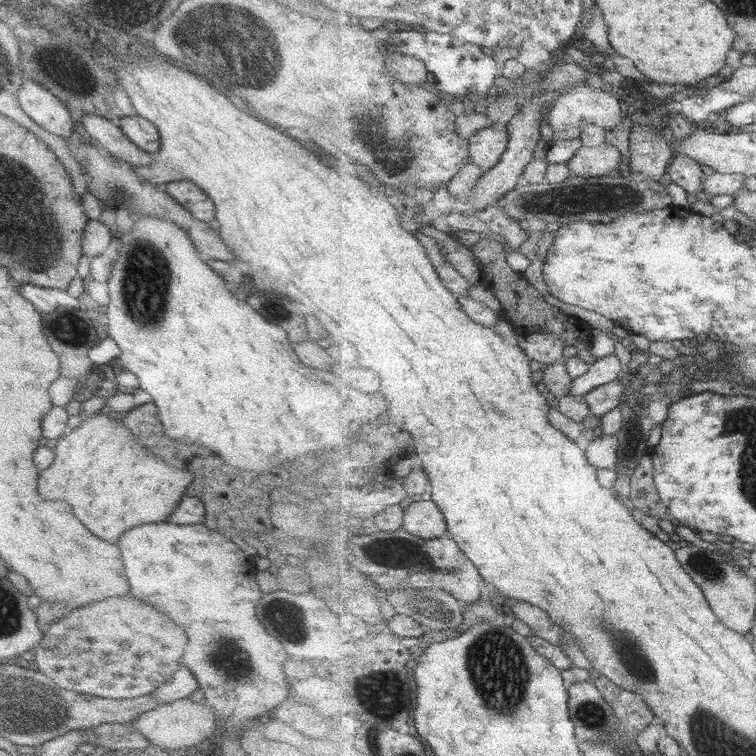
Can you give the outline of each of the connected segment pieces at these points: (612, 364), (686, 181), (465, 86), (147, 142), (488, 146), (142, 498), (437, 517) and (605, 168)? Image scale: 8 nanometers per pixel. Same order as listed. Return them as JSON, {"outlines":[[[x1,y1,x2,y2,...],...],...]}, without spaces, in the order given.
{"outlines":[[[611,353,606,357,599,358,590,365,587,374,574,379,570,394,583,398,598,386,617,380,621,370,623,370,623,362,617,358,617,354]],[[676,154,673,163,668,168,668,181,682,187,687,193,697,196,697,199,711,205,713,196,704,191,703,181,707,176,703,173,701,163,692,156]],[[405,27,395,31,388,38,389,52,406,54,422,60,429,71,428,82,441,93,465,99,467,94,491,95,495,91,495,78,501,74,501,65,495,62,494,55,488,56,479,45,458,39,452,34,435,32,416,27]],[[124,116,119,119,121,132,141,150,156,153,160,147,160,136,154,124,142,116]],[[491,126,469,138,470,158,487,172,500,161,507,150,509,135,503,127]],[[105,411,96,412,81,421,75,429,58,438,52,450,53,463,45,470,39,471,41,474,37,477,37,495,43,500,67,502,73,508,75,516,81,520,81,524,93,536,109,544,115,544,121,532,129,528,145,523,165,522,195,479,193,471,167,466,163,459,157,459,155,454,143,449,135,441,135,437,121,423,109,419]],[[414,501,405,511,404,529,424,539,448,534,448,521,435,501]],[[605,142,601,146,583,145,568,162,568,167,573,175,602,177,615,170,620,162,619,149]]]}

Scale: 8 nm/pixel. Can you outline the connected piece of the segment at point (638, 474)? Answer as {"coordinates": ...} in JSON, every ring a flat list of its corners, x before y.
{"coordinates":[[646,455,639,462,635,474,630,478,632,504,644,513,659,520,676,522,670,508,662,501,655,482,653,482,653,460]]}

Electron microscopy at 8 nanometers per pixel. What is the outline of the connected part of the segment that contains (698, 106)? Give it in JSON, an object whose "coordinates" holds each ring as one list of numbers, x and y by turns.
{"coordinates":[[713,87,699,90,693,96,683,100,677,107,685,118,698,126,704,126,711,115,726,115,733,103,743,100,743,97,735,91]]}

